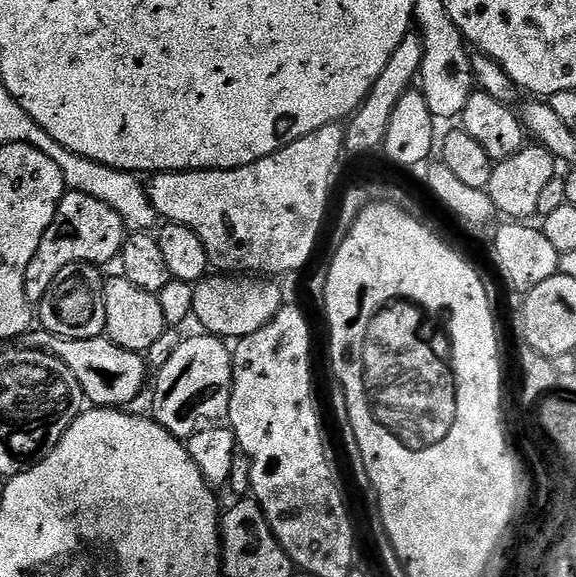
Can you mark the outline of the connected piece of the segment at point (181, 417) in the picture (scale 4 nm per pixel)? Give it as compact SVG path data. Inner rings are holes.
M206 332L200 335L200 338L184 337L177 352L169 356L164 366L158 367L156 374L159 375L153 378L155 391L151 394L150 417L180 440L191 438L203 427L226 419L231 399L232 351L224 339Z

